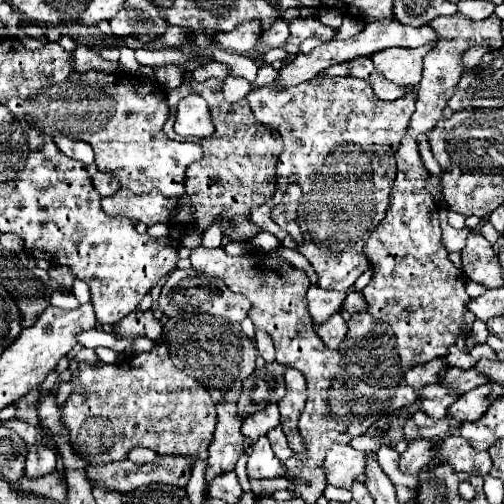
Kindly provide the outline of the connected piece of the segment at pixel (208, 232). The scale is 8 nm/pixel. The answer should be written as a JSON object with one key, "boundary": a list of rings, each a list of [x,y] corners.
{"boundary":[[[217,217],[217,221],[213,221],[213,225],[209,225],[209,229],[205,229],[201,245],[205,245],[205,247],[219,247],[221,239],[223,239],[223,227],[219,225],[219,217]]]}

